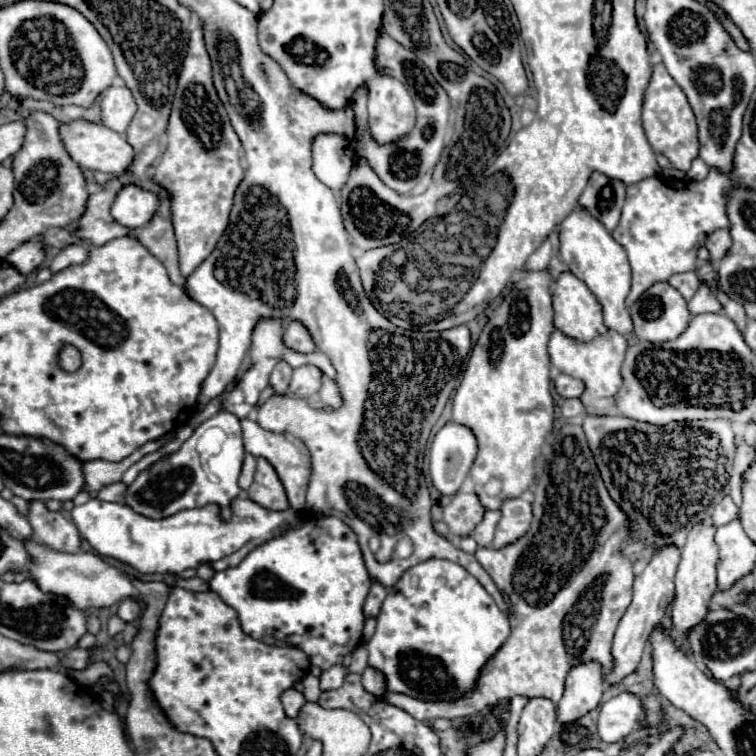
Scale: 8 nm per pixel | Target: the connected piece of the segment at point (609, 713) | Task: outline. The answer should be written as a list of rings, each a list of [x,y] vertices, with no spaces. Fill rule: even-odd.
[[[621,692],[613,696],[601,708],[599,722],[597,722],[599,736],[611,744],[623,740],[629,732],[637,728],[641,710],[643,710],[643,700],[639,694]]]

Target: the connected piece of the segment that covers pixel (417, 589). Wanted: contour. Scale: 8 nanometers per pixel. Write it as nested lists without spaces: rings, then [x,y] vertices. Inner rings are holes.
[[[425,560],[409,568],[399,582],[389,588],[377,616],[377,630],[365,648],[369,652],[369,666],[385,674],[389,692],[401,692],[423,700],[459,698],[459,694],[471,690],[479,670],[501,650],[509,634],[509,618],[497,608],[495,600],[465,568],[451,560]]]

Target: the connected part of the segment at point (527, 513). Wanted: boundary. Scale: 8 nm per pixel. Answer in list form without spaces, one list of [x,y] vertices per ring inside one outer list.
[[[511,498],[505,500],[501,506],[501,520],[495,530],[493,546],[505,546],[507,542],[515,542],[515,538],[521,538],[531,524],[531,504],[523,498]]]

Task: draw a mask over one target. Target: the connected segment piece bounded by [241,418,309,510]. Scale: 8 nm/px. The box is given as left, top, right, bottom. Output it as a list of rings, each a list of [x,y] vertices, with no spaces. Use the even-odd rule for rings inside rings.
[[[243,418],[241,420],[241,428],[243,428],[243,442],[245,442],[245,452],[253,454],[253,456],[261,456],[265,458],[277,472],[287,498],[289,498],[289,506],[293,510],[303,510],[305,508],[305,492],[307,492],[307,482],[309,482],[309,458],[305,448],[299,442],[293,442],[289,438],[285,438],[283,434],[275,434],[269,430],[263,430],[257,422]]]

